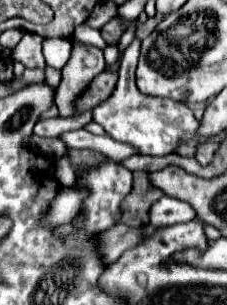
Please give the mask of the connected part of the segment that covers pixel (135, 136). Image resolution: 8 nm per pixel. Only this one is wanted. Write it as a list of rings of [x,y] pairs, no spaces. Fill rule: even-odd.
[[[133,39],[133,43],[127,47],[127,51],[121,59],[117,85],[115,85],[113,93],[93,109],[93,121],[99,123],[109,137],[135,145],[143,155],[167,155],[167,153],[175,151],[175,147],[181,139],[195,135],[199,121],[193,117],[191,109],[187,109],[183,103],[173,101],[173,99],[143,95],[137,89],[135,65],[137,65],[137,57],[139,57],[139,45],[141,45],[141,41]]]

